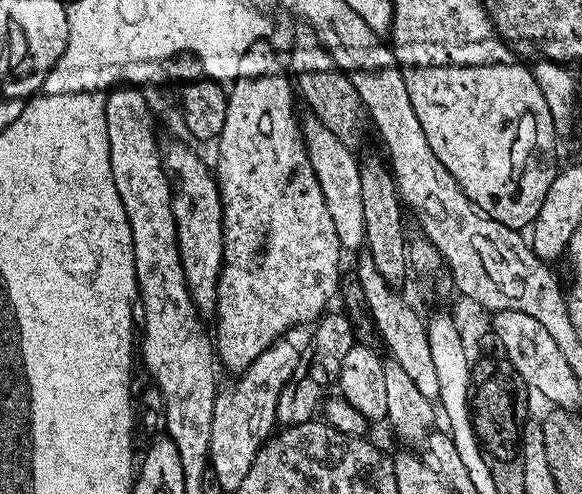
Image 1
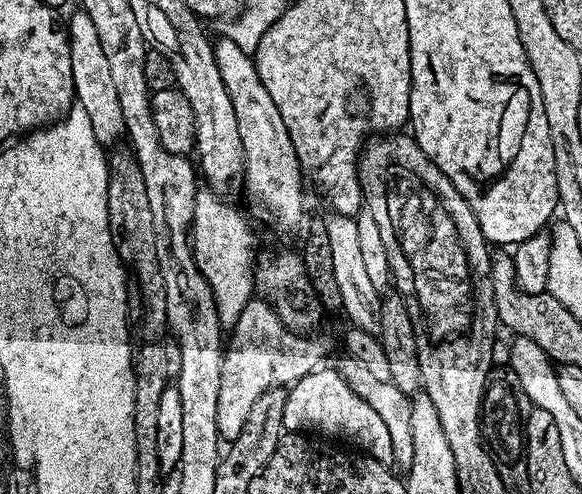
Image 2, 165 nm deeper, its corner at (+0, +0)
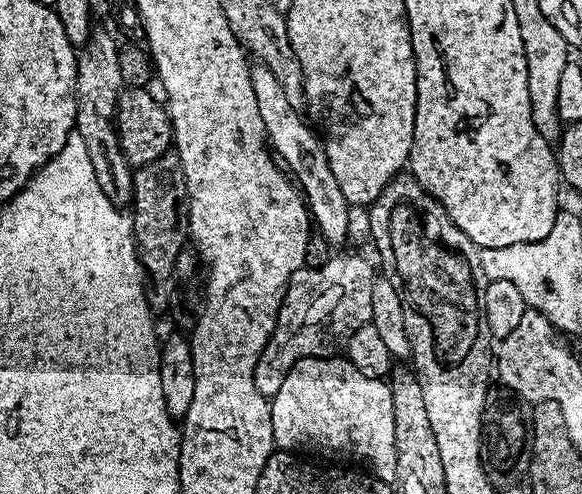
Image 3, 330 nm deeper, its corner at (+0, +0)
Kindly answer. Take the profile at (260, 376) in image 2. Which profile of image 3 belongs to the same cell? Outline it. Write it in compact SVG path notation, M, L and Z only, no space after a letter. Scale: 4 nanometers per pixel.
M336 256L325 262L321 268L311 272L311 267L298 269L288 280L284 290L284 300L280 304L280 313L276 316L276 329L272 332L268 344L262 350L258 366L254 370L256 388L269 398L278 394L280 379L297 360L305 360L308 356L323 356L332 358L339 350L347 349L348 340L362 326L366 326L372 319L372 268L360 256Z

